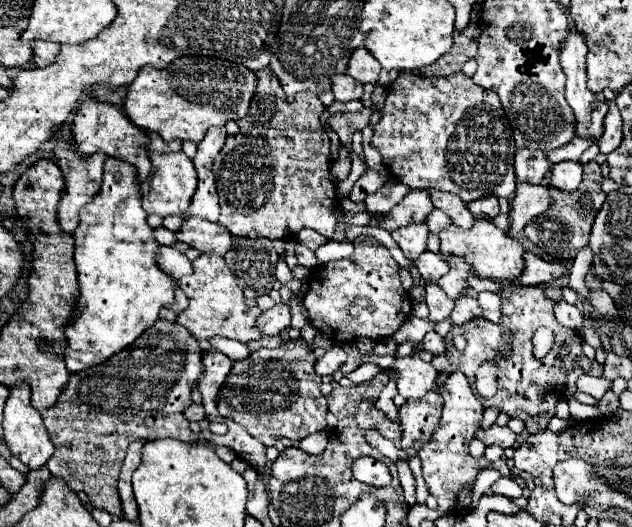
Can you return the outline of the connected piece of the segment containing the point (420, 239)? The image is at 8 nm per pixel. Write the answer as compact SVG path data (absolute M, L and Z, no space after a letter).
M420 222L416 226L404 226L392 232L392 238L396 240L396 244L402 248L404 256L410 262L414 262L422 252L426 252L426 236L428 236L426 222Z

